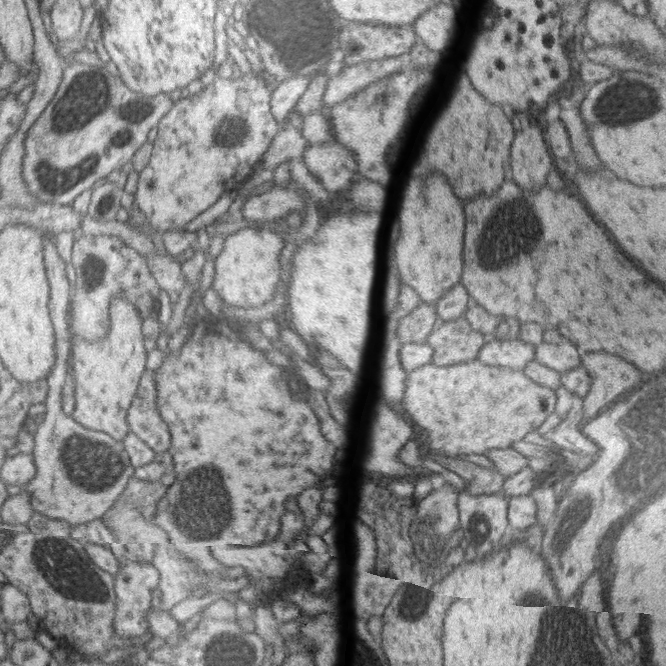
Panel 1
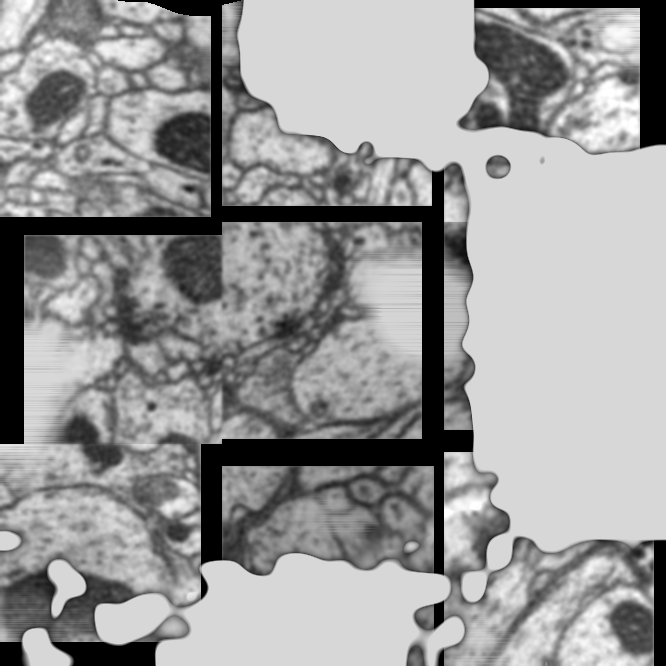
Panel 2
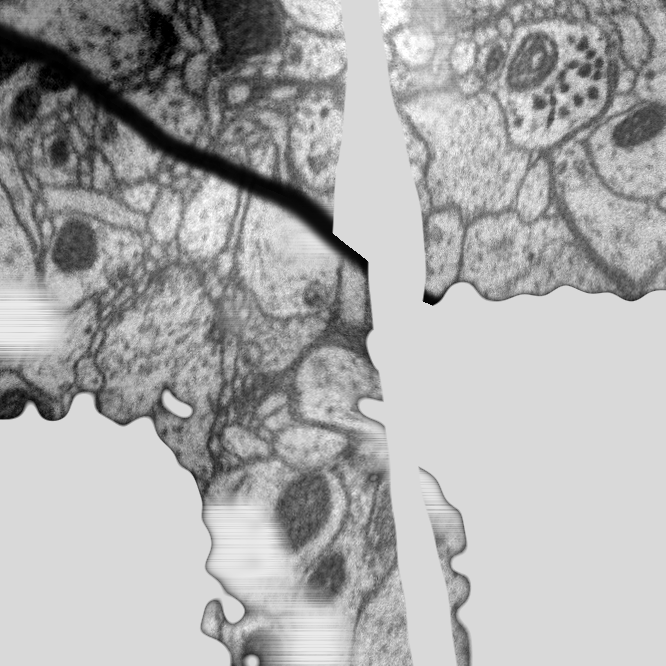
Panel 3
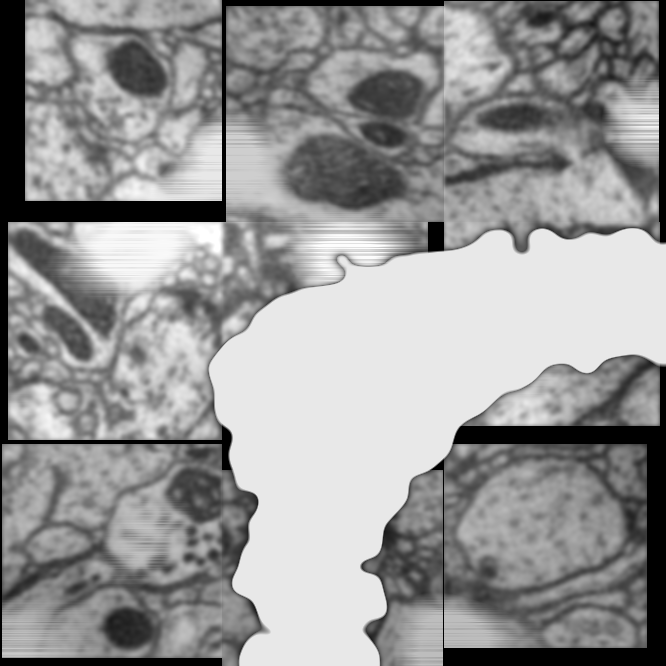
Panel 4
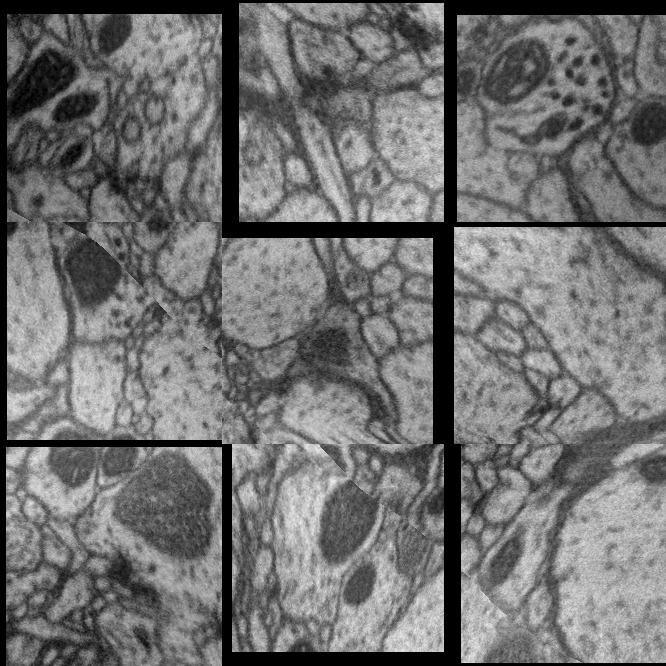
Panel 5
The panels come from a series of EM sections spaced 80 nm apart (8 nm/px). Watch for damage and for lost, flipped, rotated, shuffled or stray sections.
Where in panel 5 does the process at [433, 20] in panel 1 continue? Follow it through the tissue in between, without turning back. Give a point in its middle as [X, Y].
[373, 42]

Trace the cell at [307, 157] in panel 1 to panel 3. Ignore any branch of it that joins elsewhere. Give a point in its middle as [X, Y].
[264, 159]

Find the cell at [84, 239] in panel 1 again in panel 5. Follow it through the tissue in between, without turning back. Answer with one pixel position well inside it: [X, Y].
[108, 284]

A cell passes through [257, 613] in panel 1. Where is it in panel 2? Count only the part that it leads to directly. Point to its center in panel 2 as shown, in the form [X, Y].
[73, 308]

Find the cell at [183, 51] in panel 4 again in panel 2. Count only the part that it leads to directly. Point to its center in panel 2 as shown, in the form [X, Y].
[386, 166]

